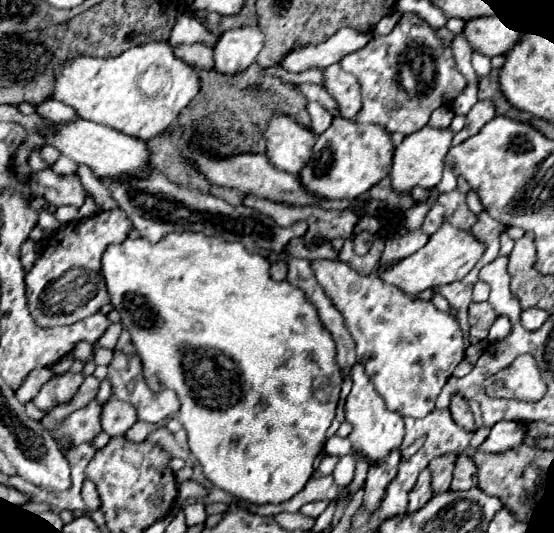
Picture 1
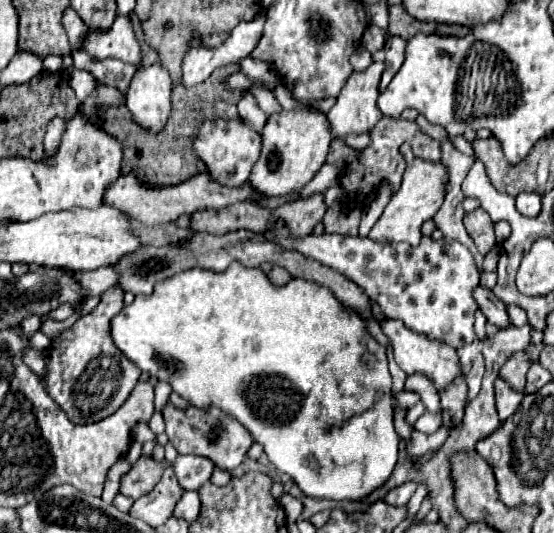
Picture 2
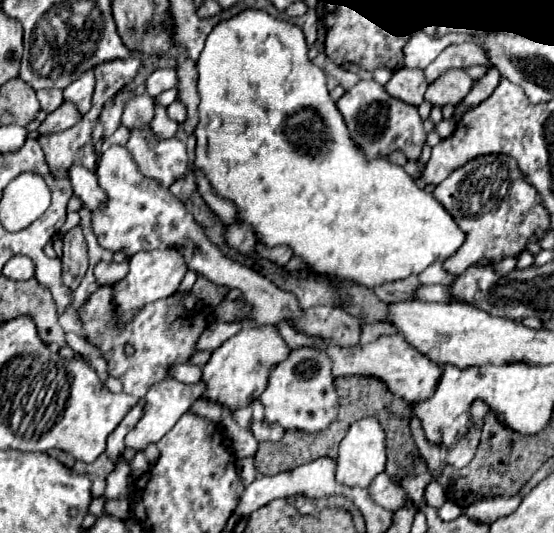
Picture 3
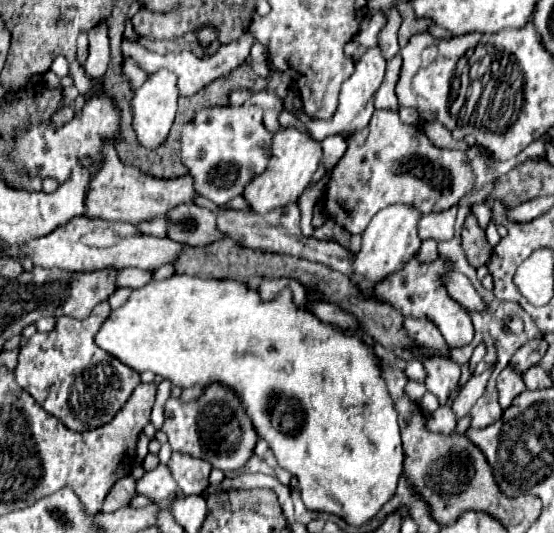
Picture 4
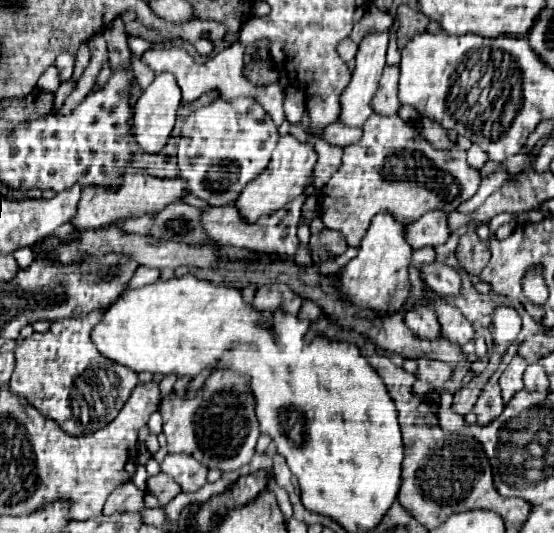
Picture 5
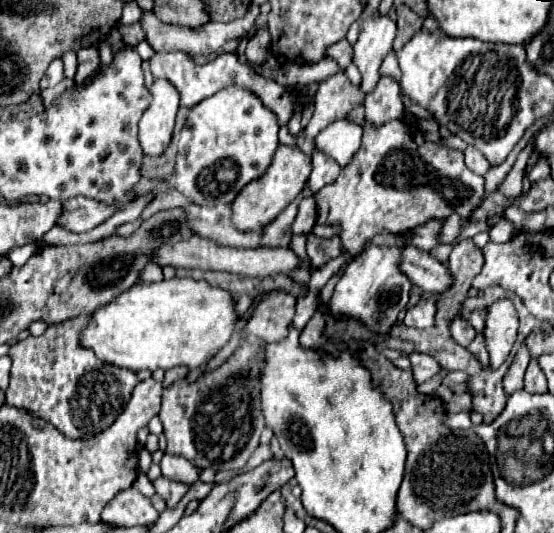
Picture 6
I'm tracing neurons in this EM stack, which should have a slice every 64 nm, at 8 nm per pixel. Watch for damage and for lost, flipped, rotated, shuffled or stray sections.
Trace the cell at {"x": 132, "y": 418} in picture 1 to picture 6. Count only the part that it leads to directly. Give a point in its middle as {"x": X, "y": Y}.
{"x": 175, "y": 467}

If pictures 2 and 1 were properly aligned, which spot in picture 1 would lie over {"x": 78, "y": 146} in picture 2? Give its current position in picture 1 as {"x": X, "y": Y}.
{"x": 149, "y": 72}

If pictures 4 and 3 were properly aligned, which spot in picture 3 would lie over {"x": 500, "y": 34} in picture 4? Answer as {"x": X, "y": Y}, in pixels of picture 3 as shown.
{"x": 7, "y": 442}

